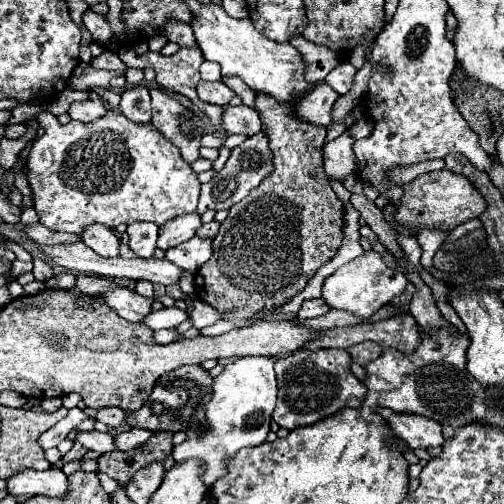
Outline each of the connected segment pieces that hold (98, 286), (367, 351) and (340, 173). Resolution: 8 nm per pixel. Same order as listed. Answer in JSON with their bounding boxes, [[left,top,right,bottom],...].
[[77,274,119,296],[347,342,383,366],[323,130,355,180]]

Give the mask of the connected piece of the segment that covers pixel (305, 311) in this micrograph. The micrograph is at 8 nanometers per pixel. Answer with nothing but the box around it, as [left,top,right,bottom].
[297,298,327,318]

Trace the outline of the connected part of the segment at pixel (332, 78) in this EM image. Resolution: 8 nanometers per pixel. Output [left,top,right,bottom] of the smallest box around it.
[325,62,355,94]

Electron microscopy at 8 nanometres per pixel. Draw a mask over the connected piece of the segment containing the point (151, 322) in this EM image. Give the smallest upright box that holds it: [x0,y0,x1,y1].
[143,306,187,330]

